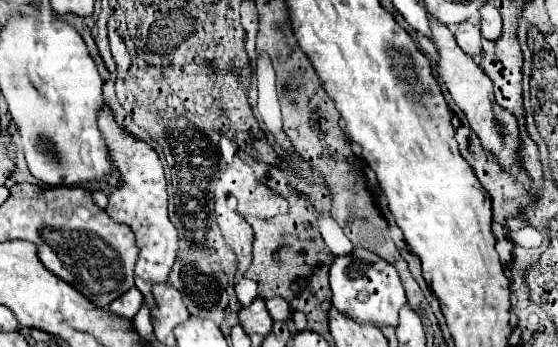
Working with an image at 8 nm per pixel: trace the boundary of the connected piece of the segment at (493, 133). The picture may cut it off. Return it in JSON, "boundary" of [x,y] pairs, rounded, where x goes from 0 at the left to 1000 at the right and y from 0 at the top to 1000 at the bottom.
{"boundary":[[[771,49],[767,66],[771,66],[771,89],[774,89],[774,118],[778,118],[778,130],[785,141],[785,159],[789,159],[789,170],[785,170],[785,228],[799,245],[799,256],[806,262],[814,297],[835,326],[842,366],[853,378],[853,389],[864,406],[864,424],[882,435],[882,441],[889,441],[896,476],[903,487],[914,487],[928,527],[950,533],[950,556],[957,556],[946,504],[939,504],[928,487],[925,435],[928,435],[932,406],[928,406],[928,354],[925,354],[925,343],[918,337],[918,326],[910,326],[907,314],[889,303],[885,262],[882,262],[882,233],[846,176],[842,159],[835,159],[835,153],[828,153],[828,141],[821,141],[817,118],[810,107],[810,89],[799,72],[792,72],[785,55],[778,55],[778,49]]]}

